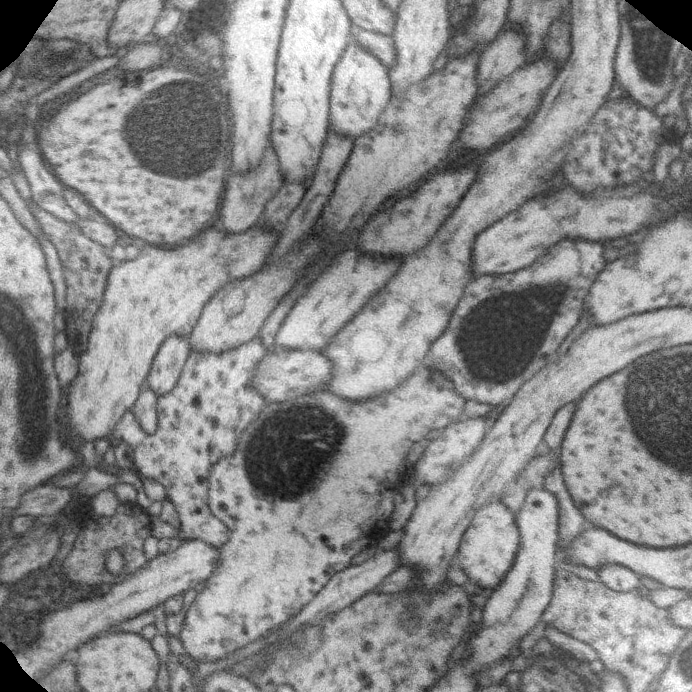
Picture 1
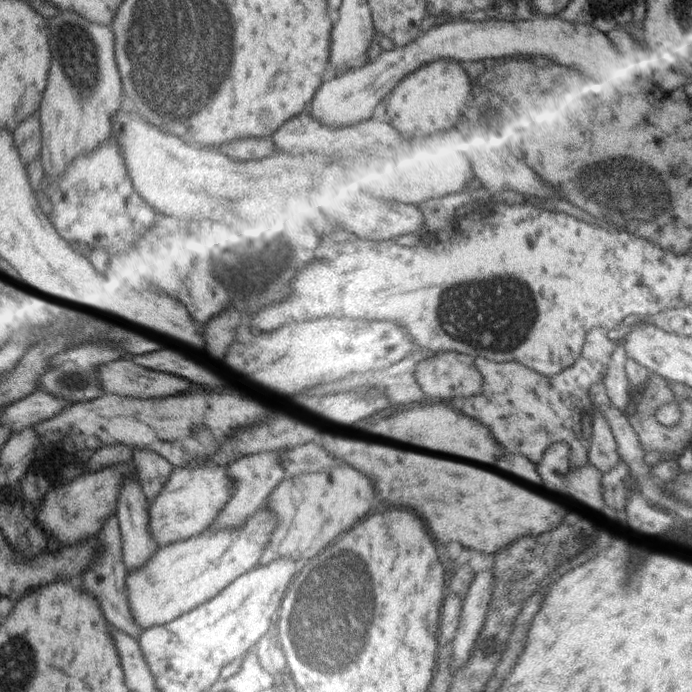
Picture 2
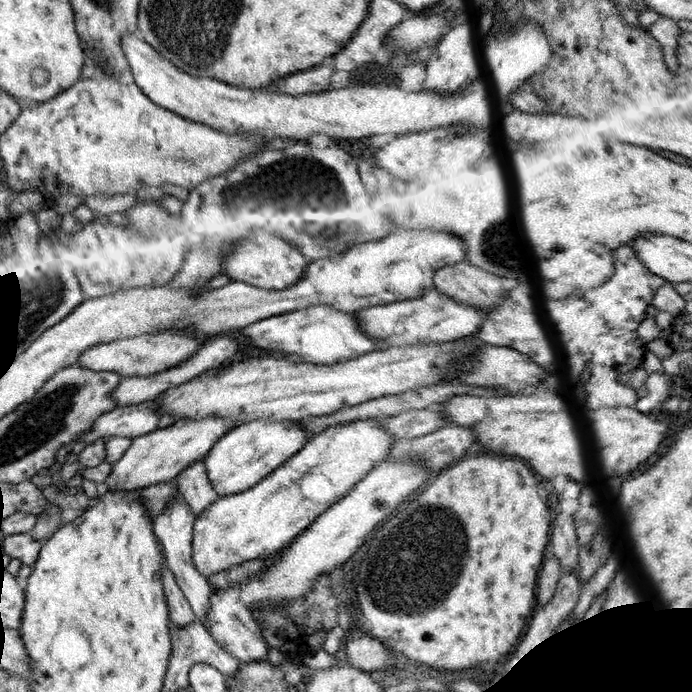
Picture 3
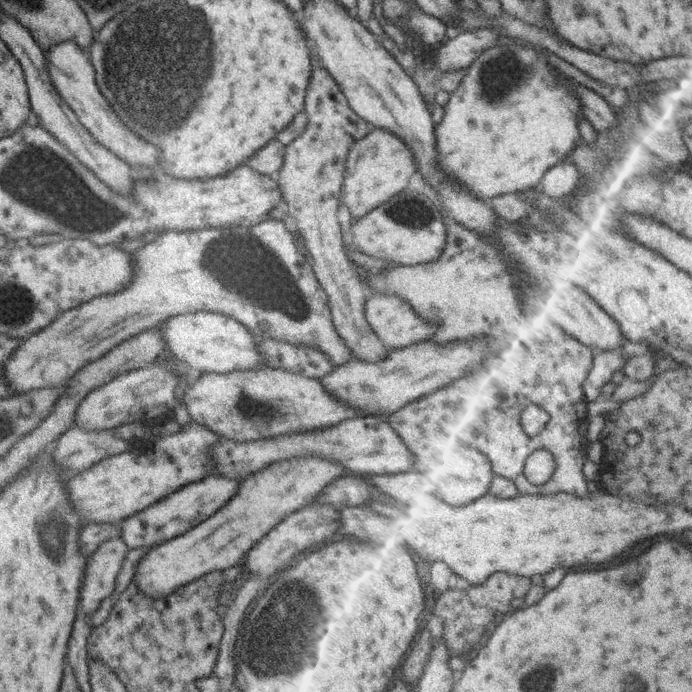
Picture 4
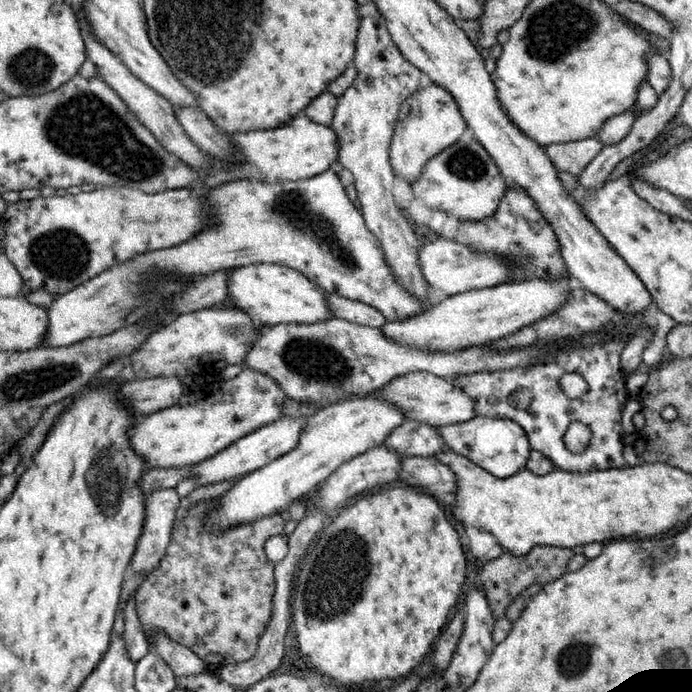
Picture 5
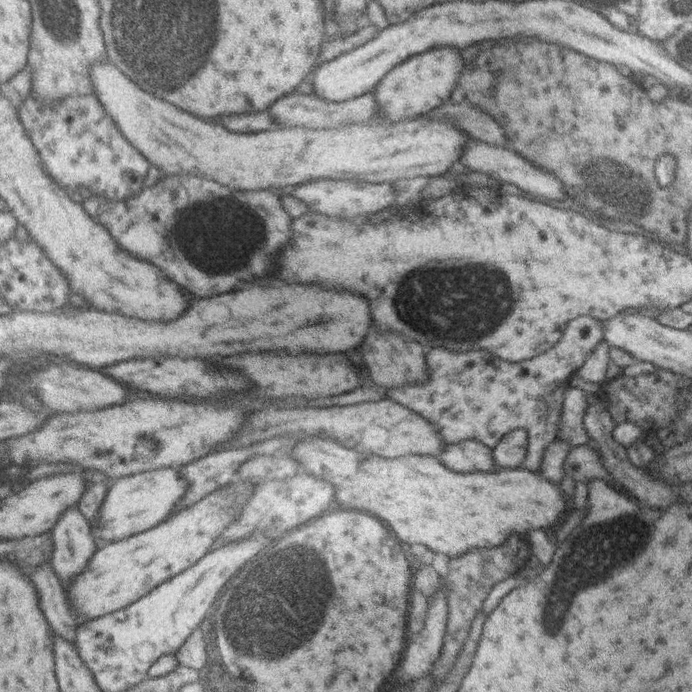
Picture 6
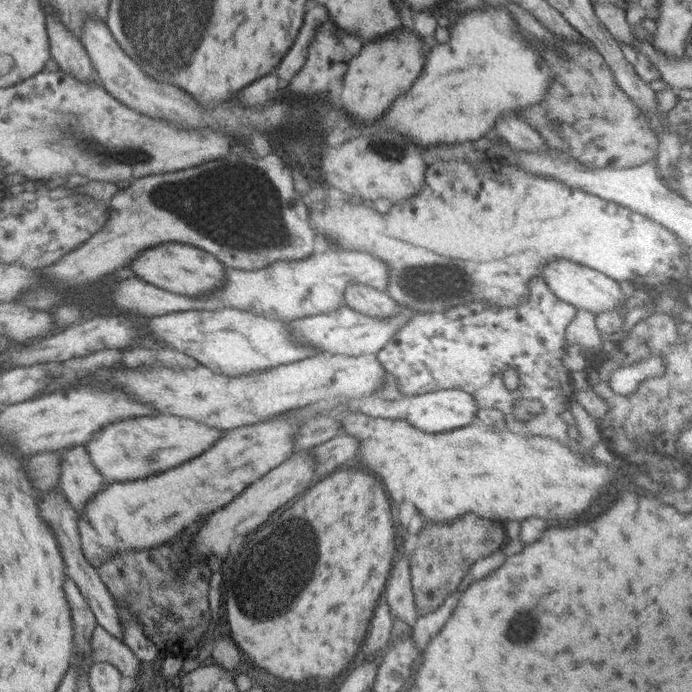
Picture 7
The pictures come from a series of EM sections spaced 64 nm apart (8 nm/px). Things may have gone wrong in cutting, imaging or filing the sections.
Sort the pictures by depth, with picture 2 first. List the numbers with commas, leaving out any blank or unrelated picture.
2, 6, 1, 3, 7, 4, 5

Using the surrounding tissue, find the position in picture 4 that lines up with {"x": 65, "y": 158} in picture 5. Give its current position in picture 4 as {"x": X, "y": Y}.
{"x": 13, "y": 208}

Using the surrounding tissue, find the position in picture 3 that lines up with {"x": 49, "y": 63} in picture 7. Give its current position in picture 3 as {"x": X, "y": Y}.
{"x": 83, "y": 70}

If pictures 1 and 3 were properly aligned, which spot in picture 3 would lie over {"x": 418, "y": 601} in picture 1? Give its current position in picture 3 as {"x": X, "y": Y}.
{"x": 514, "y": 62}

